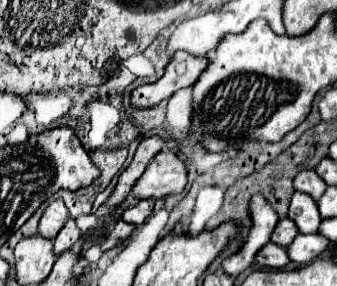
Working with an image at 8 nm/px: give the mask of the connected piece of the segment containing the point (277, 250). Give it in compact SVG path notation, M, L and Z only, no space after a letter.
M266 243L266 245L258 251L254 263L260 265L260 267L282 269L282 267L286 267L286 265L290 263L290 259L288 259L288 253L286 253L284 247L276 247L274 243Z

